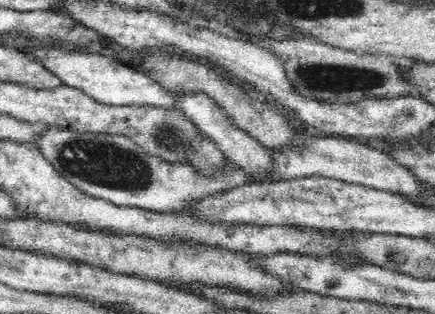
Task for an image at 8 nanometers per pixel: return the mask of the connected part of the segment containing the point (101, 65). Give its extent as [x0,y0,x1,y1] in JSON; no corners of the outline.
[38,49,181,111]

